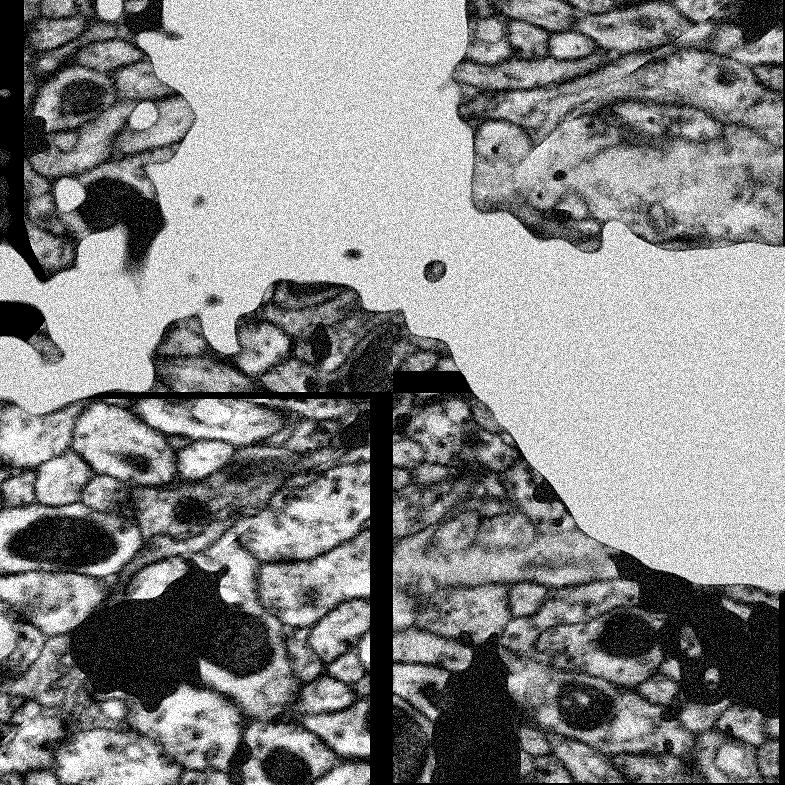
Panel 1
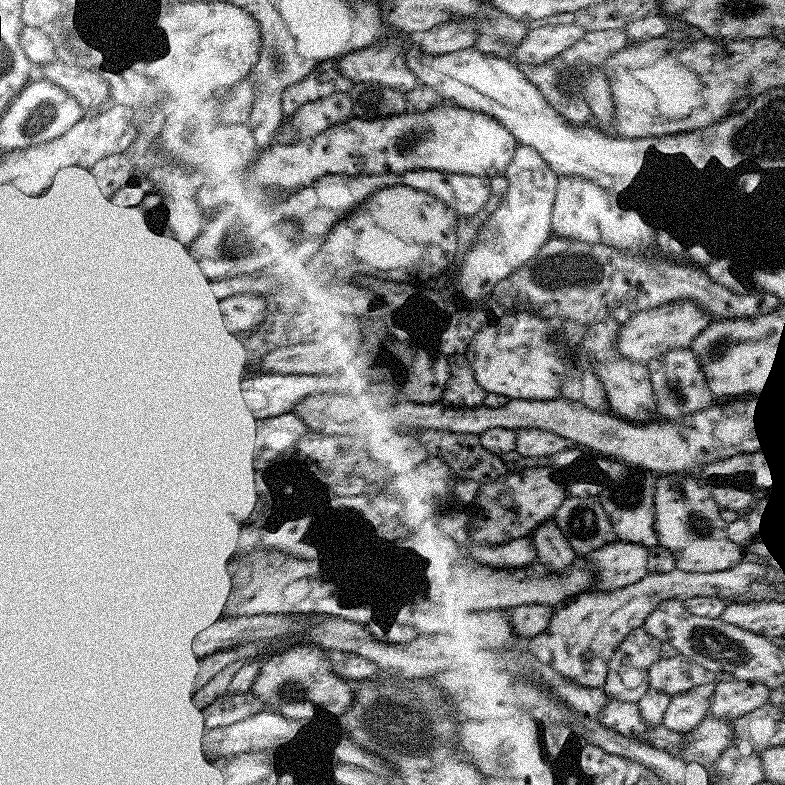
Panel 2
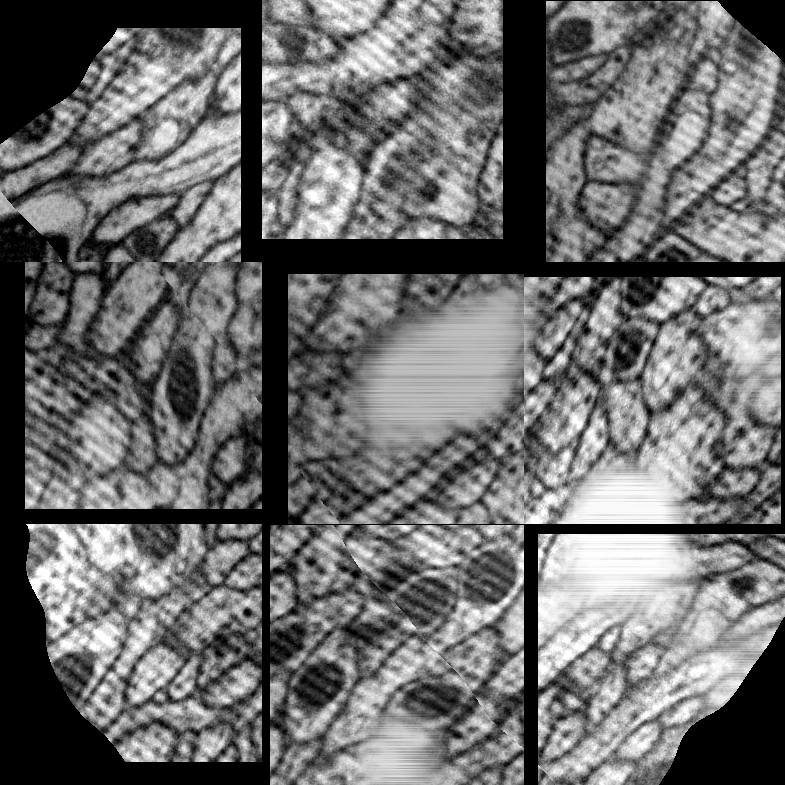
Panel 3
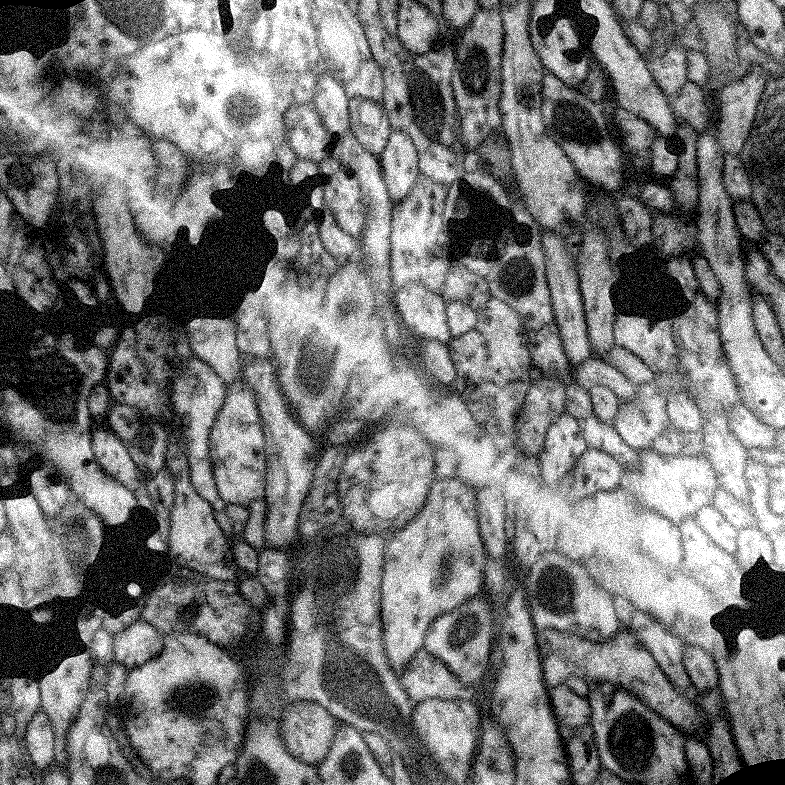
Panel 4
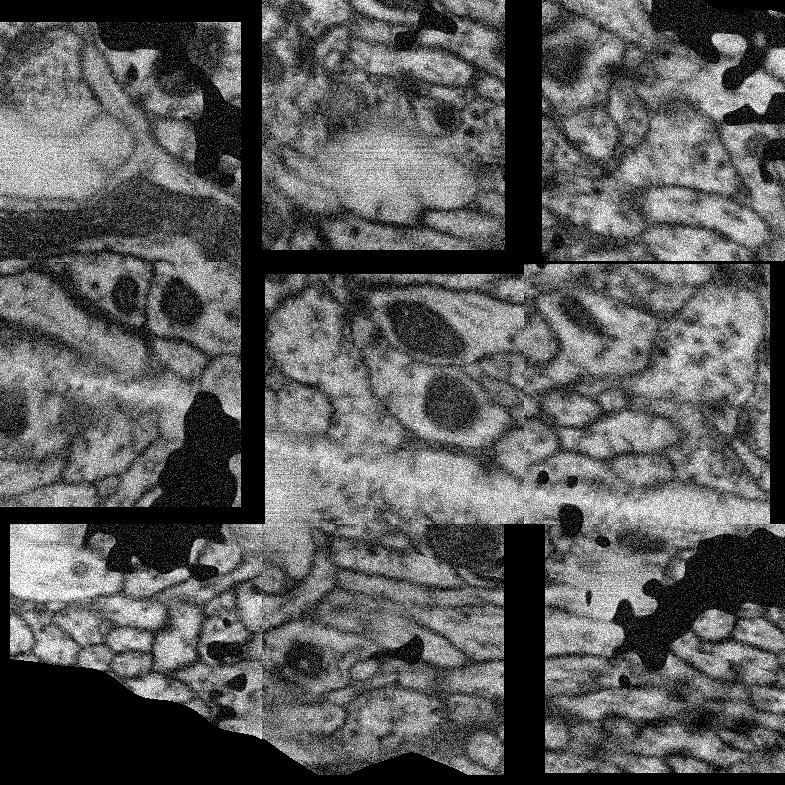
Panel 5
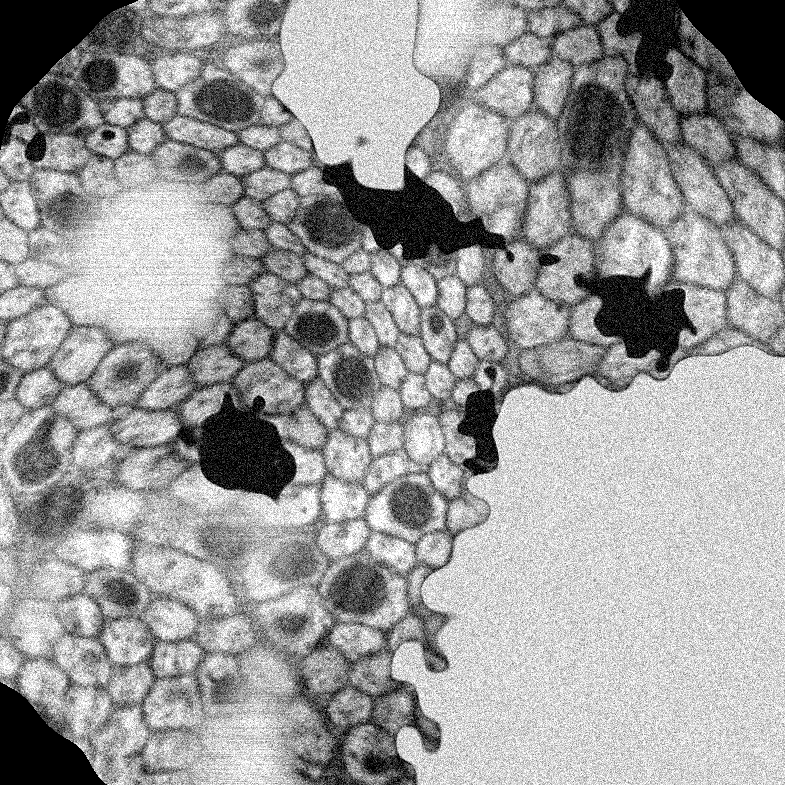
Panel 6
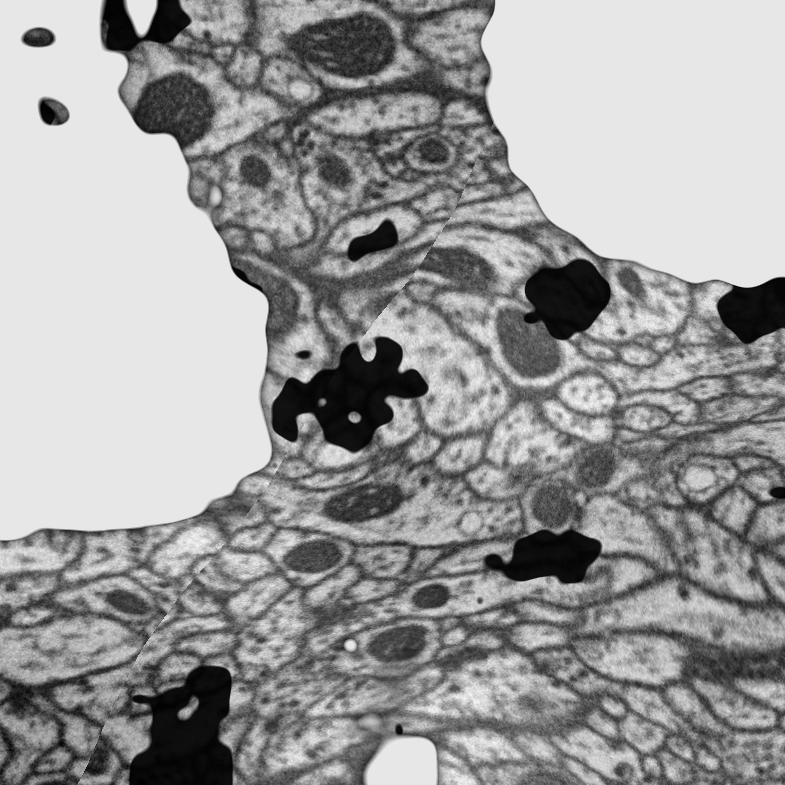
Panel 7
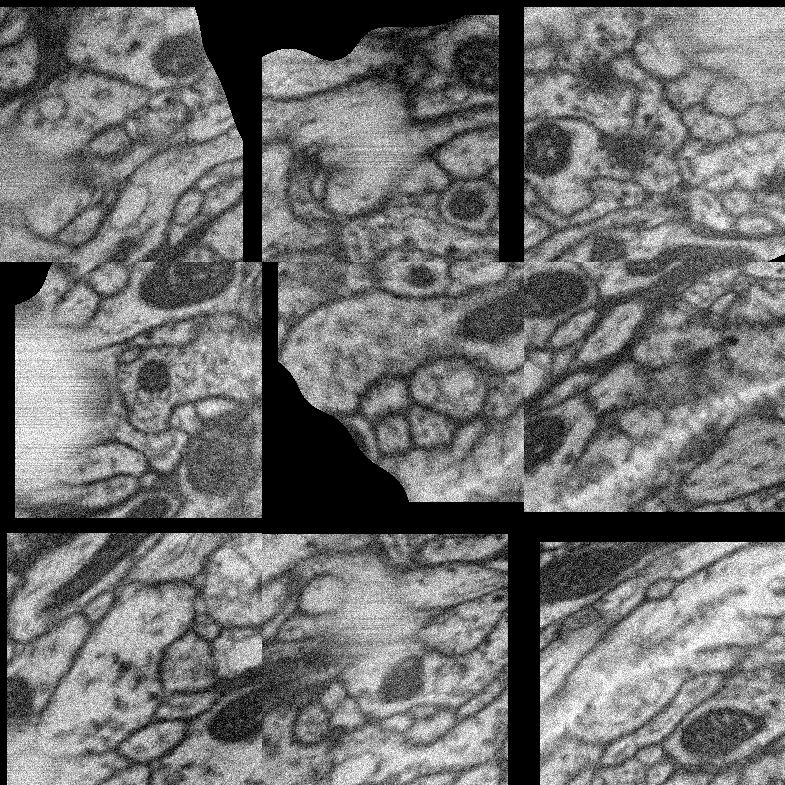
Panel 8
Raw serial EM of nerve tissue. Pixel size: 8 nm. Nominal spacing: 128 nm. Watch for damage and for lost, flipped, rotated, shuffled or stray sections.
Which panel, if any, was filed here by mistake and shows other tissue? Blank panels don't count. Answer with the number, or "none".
6

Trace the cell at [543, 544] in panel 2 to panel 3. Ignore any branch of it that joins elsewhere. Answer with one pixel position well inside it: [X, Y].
[628, 421]

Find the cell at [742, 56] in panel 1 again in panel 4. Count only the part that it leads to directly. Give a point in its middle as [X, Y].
[438, 362]

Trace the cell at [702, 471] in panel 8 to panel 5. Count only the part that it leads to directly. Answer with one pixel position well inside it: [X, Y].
[62, 574]

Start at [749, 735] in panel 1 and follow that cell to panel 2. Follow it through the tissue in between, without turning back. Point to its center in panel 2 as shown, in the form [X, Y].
[704, 743]

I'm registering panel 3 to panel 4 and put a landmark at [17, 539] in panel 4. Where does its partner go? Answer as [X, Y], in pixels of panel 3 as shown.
[93, 110]

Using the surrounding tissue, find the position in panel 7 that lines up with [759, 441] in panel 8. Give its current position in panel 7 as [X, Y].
[72, 631]

